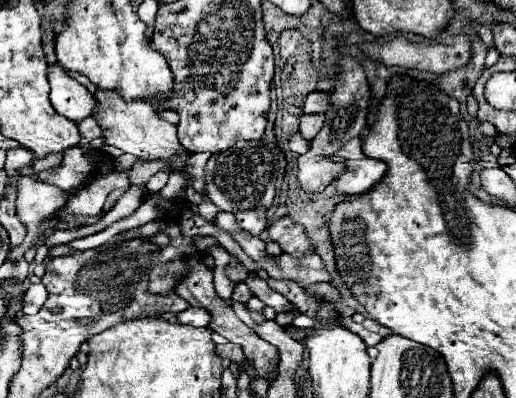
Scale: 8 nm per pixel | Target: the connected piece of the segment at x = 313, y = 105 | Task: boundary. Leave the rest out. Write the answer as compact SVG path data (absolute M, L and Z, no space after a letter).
M312 92L304 102L306 114L324 114L330 108L330 94L328 92Z

